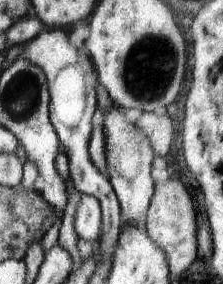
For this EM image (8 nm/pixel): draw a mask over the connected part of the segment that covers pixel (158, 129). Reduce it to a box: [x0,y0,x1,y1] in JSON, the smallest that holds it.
[134,112,173,157]

